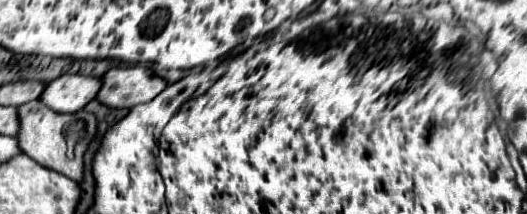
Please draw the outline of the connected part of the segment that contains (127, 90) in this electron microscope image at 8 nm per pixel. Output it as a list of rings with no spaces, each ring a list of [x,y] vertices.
[[[149,65],[113,67],[101,77],[97,99],[107,107],[133,107],[155,99],[167,83],[157,77]]]

